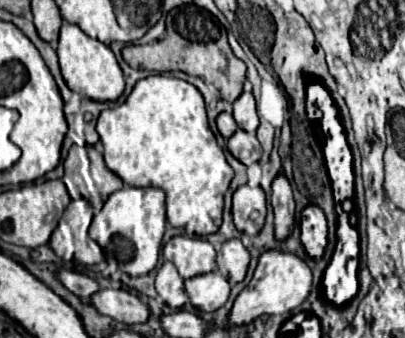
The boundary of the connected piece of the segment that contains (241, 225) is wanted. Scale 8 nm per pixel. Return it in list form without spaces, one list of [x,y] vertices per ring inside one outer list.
[[[240,186],[234,192],[232,216],[234,216],[234,224],[240,232],[246,232],[248,236],[256,236],[262,230],[264,218],[266,218],[266,194],[264,194],[264,190]]]

